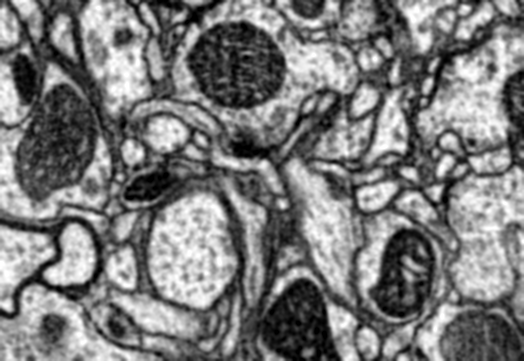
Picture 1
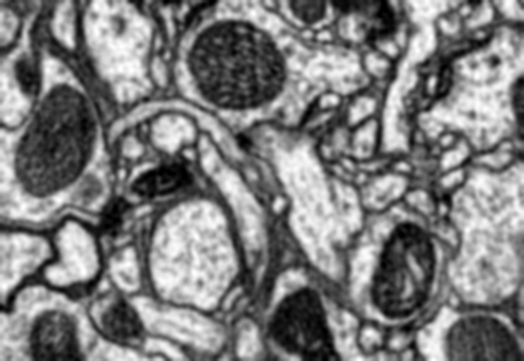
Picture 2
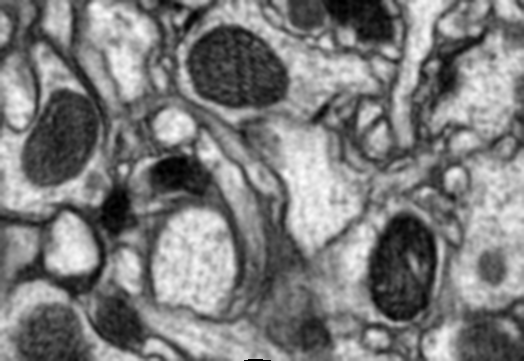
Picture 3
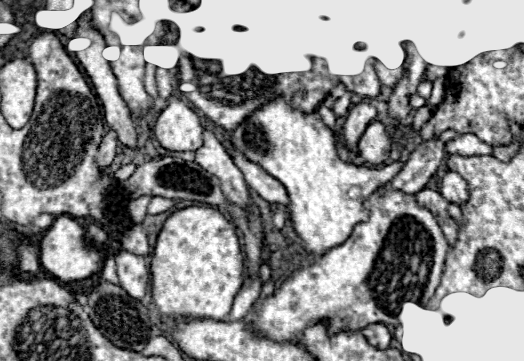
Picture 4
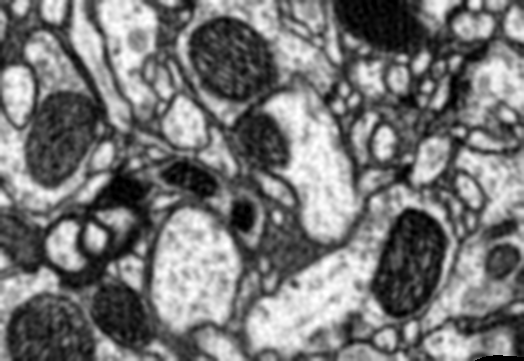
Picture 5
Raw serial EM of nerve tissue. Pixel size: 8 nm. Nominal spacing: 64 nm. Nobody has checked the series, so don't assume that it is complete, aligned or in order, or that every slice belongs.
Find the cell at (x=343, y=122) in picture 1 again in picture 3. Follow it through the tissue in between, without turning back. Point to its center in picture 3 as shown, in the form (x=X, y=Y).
(x=377, y=143)

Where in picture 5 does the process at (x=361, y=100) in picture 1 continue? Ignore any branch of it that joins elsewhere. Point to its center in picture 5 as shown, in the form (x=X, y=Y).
(x=361, y=133)

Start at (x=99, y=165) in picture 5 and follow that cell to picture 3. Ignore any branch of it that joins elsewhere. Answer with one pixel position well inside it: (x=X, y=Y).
(x=113, y=132)

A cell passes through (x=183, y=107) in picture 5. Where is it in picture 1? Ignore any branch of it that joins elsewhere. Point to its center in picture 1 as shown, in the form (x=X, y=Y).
(x=164, y=134)

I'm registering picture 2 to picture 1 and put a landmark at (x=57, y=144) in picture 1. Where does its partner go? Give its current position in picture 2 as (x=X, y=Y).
(x=57, y=144)

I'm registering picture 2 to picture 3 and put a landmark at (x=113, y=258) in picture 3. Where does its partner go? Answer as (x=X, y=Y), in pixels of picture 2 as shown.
(x=113, y=261)

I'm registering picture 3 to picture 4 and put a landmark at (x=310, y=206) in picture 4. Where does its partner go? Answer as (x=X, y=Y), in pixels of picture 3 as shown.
(x=308, y=202)

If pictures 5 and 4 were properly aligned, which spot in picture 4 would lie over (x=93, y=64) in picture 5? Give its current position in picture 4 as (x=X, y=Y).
(x=95, y=65)

